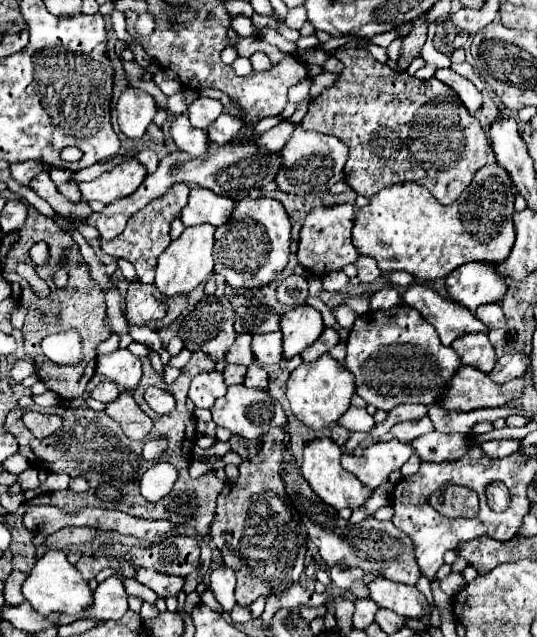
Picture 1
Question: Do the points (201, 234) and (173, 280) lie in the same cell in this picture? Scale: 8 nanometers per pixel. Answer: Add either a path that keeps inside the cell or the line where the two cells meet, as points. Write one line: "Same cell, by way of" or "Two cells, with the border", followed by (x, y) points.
Same cell, by way of (175, 281)

